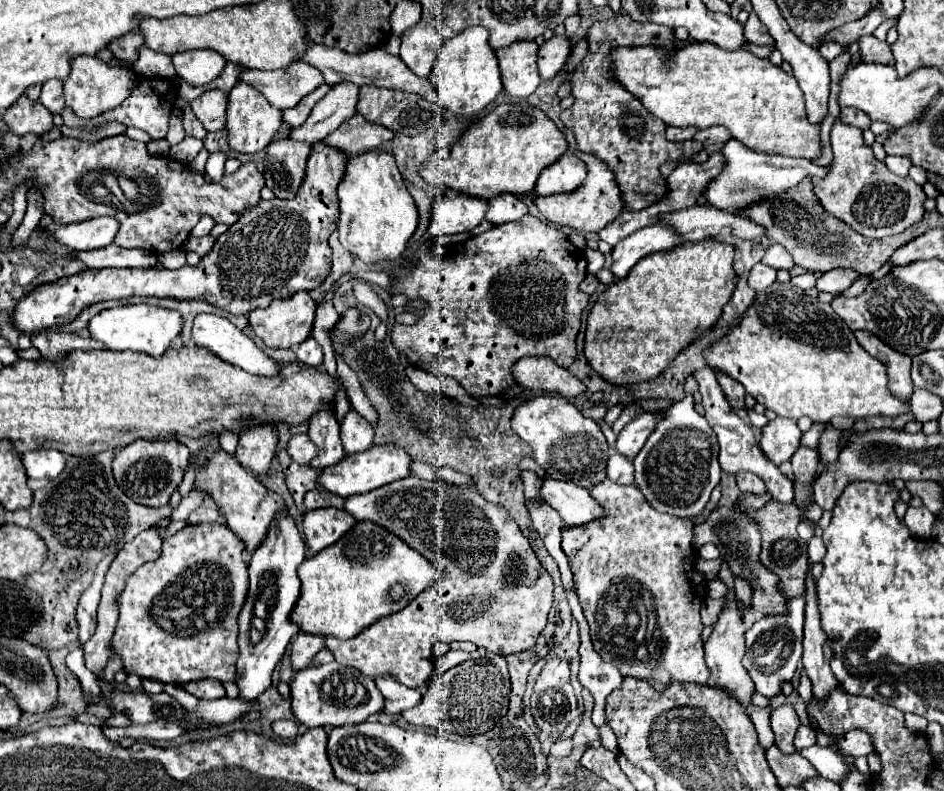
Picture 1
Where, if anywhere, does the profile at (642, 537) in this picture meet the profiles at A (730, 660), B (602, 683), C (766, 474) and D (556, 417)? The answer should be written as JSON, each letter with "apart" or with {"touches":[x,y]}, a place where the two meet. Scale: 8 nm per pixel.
{"A":{"touches":[706,663]},"B":{"touches":[591,638]},"C":"apart","D":{"touches":[597,484]}}

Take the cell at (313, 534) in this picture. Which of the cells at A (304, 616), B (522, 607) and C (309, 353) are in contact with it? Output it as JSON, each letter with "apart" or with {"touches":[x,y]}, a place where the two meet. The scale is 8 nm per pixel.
{"A":{"touches":[338,539]},"B":{"touches":[350,513]},"C":"apart"}

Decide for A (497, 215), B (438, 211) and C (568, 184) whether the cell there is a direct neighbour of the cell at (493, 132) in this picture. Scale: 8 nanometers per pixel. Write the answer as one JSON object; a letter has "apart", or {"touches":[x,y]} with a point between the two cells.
{"A":{"touches":[505,192]},"B":{"touches":[470,195]},"C":{"touches":[546,167]}}

